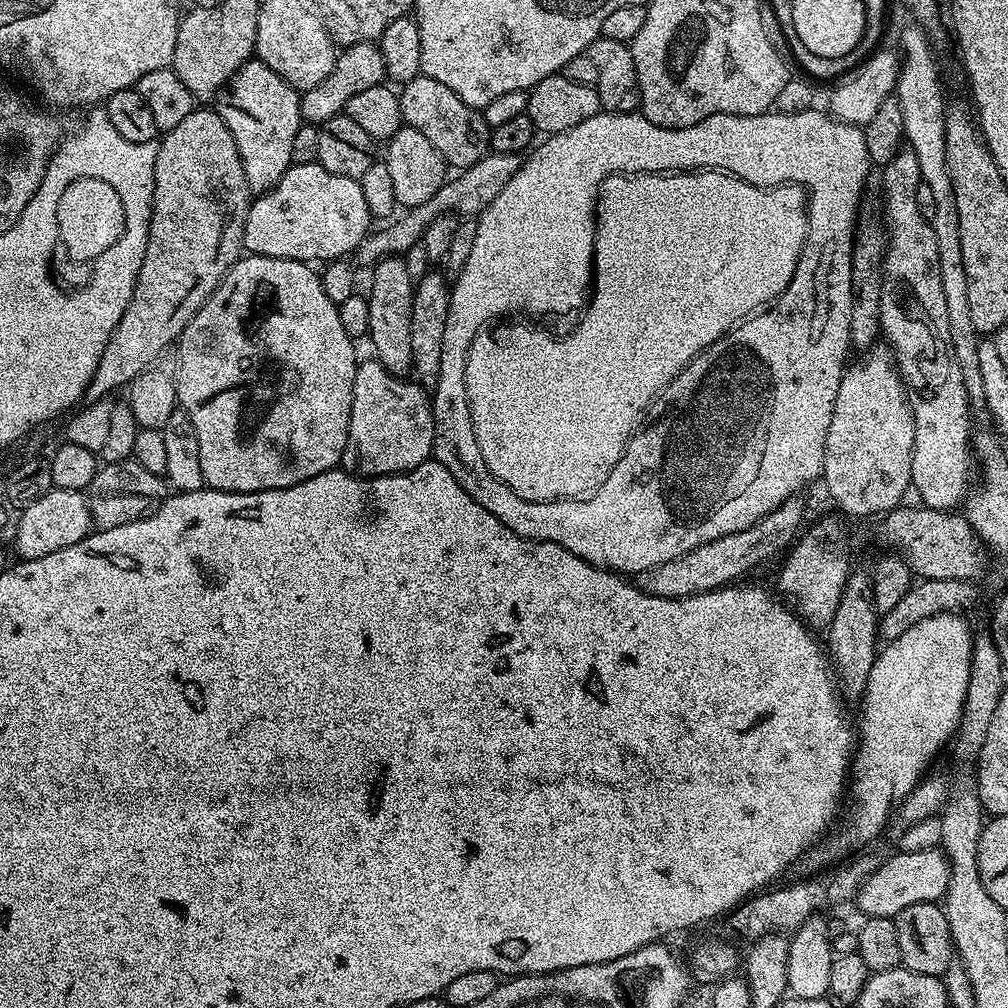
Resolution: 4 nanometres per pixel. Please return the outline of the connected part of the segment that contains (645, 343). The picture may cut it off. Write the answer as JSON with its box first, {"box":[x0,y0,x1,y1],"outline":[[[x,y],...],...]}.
{"box":[464,170,810,500],"outline":[[[689,170],[687,172],[673,172],[671,174],[617,174],[615,176],[607,176],[600,184],[600,198],[596,206],[594,287],[591,289],[590,299],[583,309],[583,312],[585,311],[584,317],[573,326],[572,333],[570,333],[569,336],[555,336],[550,329],[539,328],[536,324],[504,324],[508,322],[496,322],[481,330],[470,346],[468,357],[464,363],[464,381],[466,382],[466,394],[468,395],[468,419],[471,428],[474,430],[474,438],[478,438],[478,450],[482,450],[482,458],[486,462],[486,466],[503,484],[510,486],[510,490],[514,490],[514,494],[518,494],[527,500],[579,500],[595,492],[598,486],[602,486],[602,482],[606,482],[610,470],[614,470],[614,466],[622,458],[624,448],[629,440],[631,440],[633,432],[637,431],[638,423],[636,424],[636,422],[639,420],[640,415],[643,414],[648,403],[654,400],[660,392],[663,391],[665,385],[669,384],[672,379],[695,358],[697,353],[709,348],[711,344],[723,340],[737,324],[741,323],[745,318],[751,317],[757,310],[771,305],[773,301],[785,292],[788,288],[788,283],[792,281],[796,264],[800,261],[800,251],[804,248],[804,239],[808,231],[810,231],[810,208],[806,203],[805,189],[799,184],[780,182],[775,186],[757,186],[755,183],[741,180],[740,177],[735,174],[729,174],[719,170]]]}

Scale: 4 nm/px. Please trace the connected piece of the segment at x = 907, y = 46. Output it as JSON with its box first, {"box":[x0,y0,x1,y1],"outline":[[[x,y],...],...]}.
{"box":[894,26,985,405],"outline":[[[913,26],[900,36],[901,64],[894,93],[902,109],[905,143],[918,159],[921,183],[929,186],[934,199],[934,214],[929,224],[934,230],[937,243],[939,274],[942,277],[942,292],[946,299],[947,322],[949,323],[951,346],[956,361],[962,370],[963,385],[973,405],[981,405],[985,398],[982,374],[979,371],[977,346],[980,333],[971,321],[970,300],[967,297],[965,263],[962,261],[961,226],[958,222],[958,204],[954,197],[950,174],[946,167],[945,110],[948,105],[938,72],[938,66],[928,44],[929,37],[924,28]]]}

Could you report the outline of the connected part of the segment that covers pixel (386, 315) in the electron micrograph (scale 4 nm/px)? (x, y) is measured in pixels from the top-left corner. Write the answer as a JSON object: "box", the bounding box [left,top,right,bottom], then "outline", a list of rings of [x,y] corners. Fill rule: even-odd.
{"box":[366,256,414,377],"outline":[[[388,256],[380,260],[371,269],[372,289],[366,292],[370,306],[370,326],[367,339],[372,340],[375,359],[380,365],[390,370],[390,374],[407,377],[412,372],[412,355],[410,354],[410,310],[412,309],[412,289],[414,281],[410,278],[410,270],[406,270],[406,262],[398,256]]]}

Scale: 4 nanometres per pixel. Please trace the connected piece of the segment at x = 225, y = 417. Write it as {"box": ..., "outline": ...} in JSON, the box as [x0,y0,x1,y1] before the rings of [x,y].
{"box":[176,255,357,492],"outline":[[[241,255],[229,268],[222,282],[212,291],[212,297],[194,314],[179,338],[176,361],[176,398],[179,407],[187,412],[198,430],[198,458],[202,458],[202,478],[205,485],[218,492],[265,492],[271,488],[292,488],[298,482],[306,482],[323,472],[331,472],[343,461],[344,448],[348,444],[348,427],[354,398],[357,345],[342,330],[340,309],[322,290],[320,272],[303,260],[287,260],[273,256]]]}

